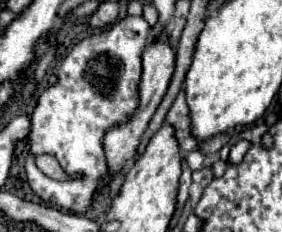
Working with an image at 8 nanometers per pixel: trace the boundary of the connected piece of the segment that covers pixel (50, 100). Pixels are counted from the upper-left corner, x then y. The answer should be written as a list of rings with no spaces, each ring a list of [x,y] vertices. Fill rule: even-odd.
[[[126,17],[120,23],[112,25],[110,29],[90,35],[82,39],[70,55],[62,61],[58,69],[58,83],[48,87],[40,97],[38,105],[32,113],[32,133],[30,133],[30,151],[26,157],[26,177],[30,183],[30,189],[44,201],[50,203],[52,207],[72,211],[72,213],[86,213],[90,209],[90,201],[94,191],[100,185],[100,179],[110,179],[108,177],[108,165],[104,157],[104,147],[102,137],[104,131],[114,125],[126,121],[134,109],[138,107],[138,83],[140,83],[140,73],[142,73],[142,51],[148,43],[148,33],[150,25],[142,17]],[[36,155],[54,155],[60,163],[60,167],[66,171],[68,179],[66,181],[54,181],[48,175],[44,175],[36,163]]]

